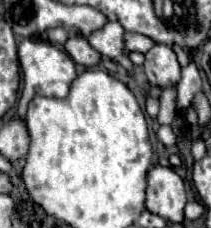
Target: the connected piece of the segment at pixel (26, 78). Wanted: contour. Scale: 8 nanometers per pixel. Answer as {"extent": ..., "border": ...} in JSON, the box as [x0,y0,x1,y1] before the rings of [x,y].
{"extent":[19,38,77,116],"border":[[[23,38],[19,48],[19,62],[21,62],[21,70],[23,70],[23,94],[19,100],[19,116],[25,116],[27,104],[33,100],[33,96],[55,96],[55,98],[63,98],[69,94],[69,86],[77,76],[77,68],[75,62],[69,54],[65,54],[63,50],[51,46],[45,40],[37,40],[37,38]]]}

